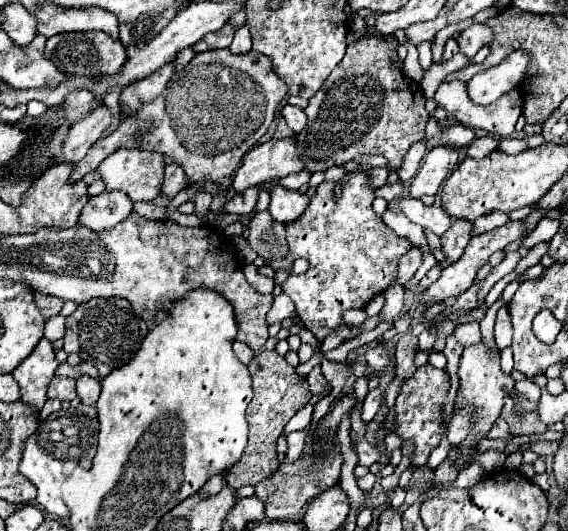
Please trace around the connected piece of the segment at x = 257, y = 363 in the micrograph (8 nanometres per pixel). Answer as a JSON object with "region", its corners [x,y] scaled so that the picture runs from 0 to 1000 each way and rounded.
{"region":[[[458,661],[444,672],[437,684],[437,699],[444,710],[447,729],[447,751],[437,763],[433,793],[440,804],[440,827],[433,838],[433,849],[426,857],[426,868],[405,883],[405,898],[398,910],[412,921],[423,921],[430,913],[451,913],[475,898],[489,883],[489,853],[486,853],[486,831],[500,812],[500,800],[546,759],[546,736],[542,721],[518,702],[518,691],[504,684],[500,672],[493,672],[486,661]]]}

